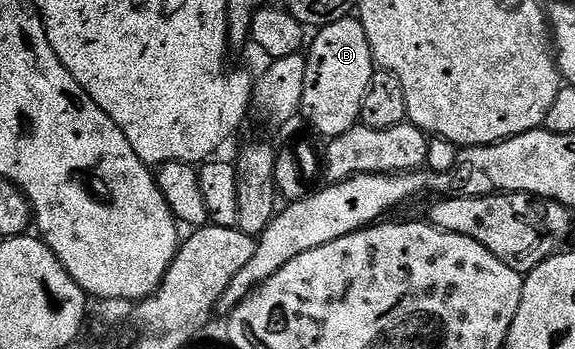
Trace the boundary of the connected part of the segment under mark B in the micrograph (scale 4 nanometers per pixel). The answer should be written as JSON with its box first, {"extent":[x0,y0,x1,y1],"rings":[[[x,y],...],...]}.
{"extent":[301,17,377,137],"rings":[[[357,17],[333,21],[318,28],[305,51],[305,85],[301,93],[301,115],[315,131],[326,137],[345,133],[359,123],[365,89],[377,70],[369,49],[369,37]]]}

